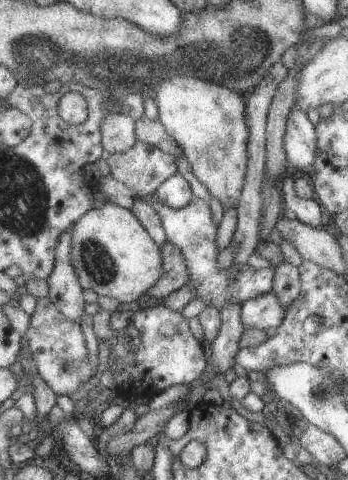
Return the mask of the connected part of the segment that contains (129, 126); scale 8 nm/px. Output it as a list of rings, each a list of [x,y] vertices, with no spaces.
[[[108,114],[100,125],[104,151],[110,154],[128,151],[136,141],[134,122],[130,115]]]

